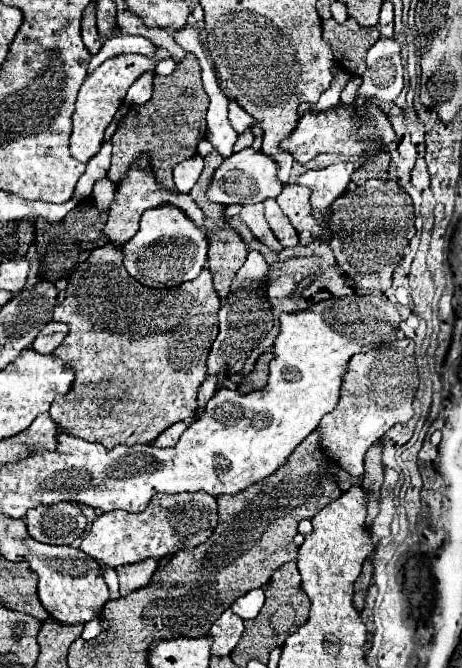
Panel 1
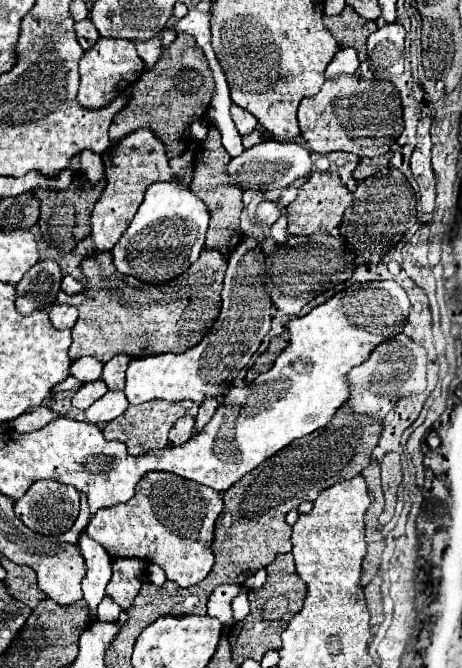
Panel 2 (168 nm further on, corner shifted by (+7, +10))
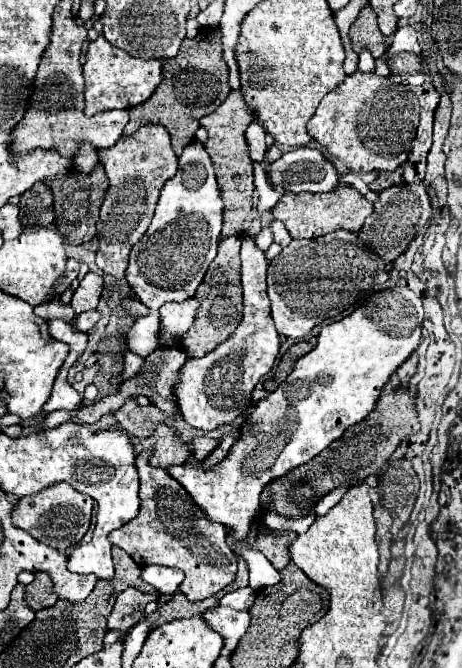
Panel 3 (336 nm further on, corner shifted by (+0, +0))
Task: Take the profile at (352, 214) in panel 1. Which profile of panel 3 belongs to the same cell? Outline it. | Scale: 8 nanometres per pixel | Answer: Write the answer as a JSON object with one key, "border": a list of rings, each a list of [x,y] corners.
{"border":[[[400,183],[380,191],[378,201],[374,203],[374,213],[364,221],[364,227],[358,233],[358,239],[364,241],[380,259],[392,263],[398,255],[404,253],[406,245],[418,235],[418,231],[428,223],[432,213],[430,197],[424,191],[422,183]]]}

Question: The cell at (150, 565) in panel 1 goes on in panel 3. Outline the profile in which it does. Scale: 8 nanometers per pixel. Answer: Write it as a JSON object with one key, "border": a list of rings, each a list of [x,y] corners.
{"border":[[[128,587],[126,591],[122,591],[118,595],[114,609],[108,615],[108,629],[118,629],[118,631],[126,633],[134,623],[138,623],[142,619],[142,611],[144,611],[146,603],[154,601],[154,599],[158,599],[158,597],[142,593],[136,587]]]}

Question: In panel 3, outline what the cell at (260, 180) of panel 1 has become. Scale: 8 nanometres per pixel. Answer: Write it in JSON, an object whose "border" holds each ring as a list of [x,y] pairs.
{"border":[[[310,147],[284,153],[278,161],[266,165],[266,177],[274,187],[292,193],[326,193],[338,183],[338,173],[324,155]]]}

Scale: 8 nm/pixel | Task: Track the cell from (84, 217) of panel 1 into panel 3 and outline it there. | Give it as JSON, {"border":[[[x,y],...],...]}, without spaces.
{"border":[[[98,165],[90,175],[70,171],[66,177],[54,177],[52,181],[46,181],[52,195],[54,195],[54,215],[56,215],[56,229],[64,237],[68,245],[84,245],[94,239],[96,235],[96,221],[100,213],[100,205],[104,201],[104,195],[108,191],[108,179],[104,173],[104,167]]]}

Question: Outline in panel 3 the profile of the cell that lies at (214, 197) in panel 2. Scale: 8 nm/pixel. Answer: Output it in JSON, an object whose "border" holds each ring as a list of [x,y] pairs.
{"border":[[[232,91],[226,101],[210,115],[200,119],[200,125],[208,129],[208,141],[204,143],[216,171],[220,195],[224,199],[224,227],[222,227],[222,239],[226,237],[240,237],[244,235],[246,221],[252,213],[252,193],[254,193],[254,183],[252,183],[252,159],[248,157],[248,145],[244,139],[244,131],[248,123],[254,121],[254,115],[248,111],[242,93]]]}

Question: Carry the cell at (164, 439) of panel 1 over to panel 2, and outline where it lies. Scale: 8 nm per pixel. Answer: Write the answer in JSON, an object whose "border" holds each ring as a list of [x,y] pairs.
{"border":[[[181,417],[175,421],[175,425],[169,431],[169,441],[171,445],[183,445],[193,437],[193,427],[195,419],[193,417]]]}

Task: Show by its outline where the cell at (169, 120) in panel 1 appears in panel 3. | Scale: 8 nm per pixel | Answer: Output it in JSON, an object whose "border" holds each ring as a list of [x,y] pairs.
{"border":[[[202,27],[200,33],[194,37],[194,39],[184,39],[180,51],[176,57],[172,59],[164,59],[162,63],[162,71],[164,71],[164,77],[160,81],[160,85],[156,87],[156,91],[152,93],[152,97],[136,107],[130,109],[130,121],[128,125],[124,127],[124,135],[134,135],[140,127],[144,125],[164,125],[172,137],[172,149],[176,155],[182,153],[182,149],[186,145],[190,145],[196,137],[196,129],[200,127],[200,119],[212,111],[216,111],[220,107],[220,103],[224,103],[224,99],[228,97],[230,93],[230,87],[228,87],[228,67],[222,59],[222,43],[220,43],[220,35],[216,33],[218,29],[210,29],[210,27]]]}

